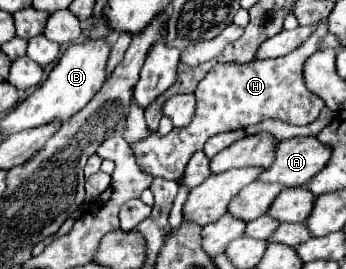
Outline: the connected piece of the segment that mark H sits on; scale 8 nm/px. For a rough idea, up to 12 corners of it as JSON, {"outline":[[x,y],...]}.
{"outline":[[324,19],[298,49],[214,65],[186,129],[132,145],[152,177],[178,181],[212,135],[264,119],[312,123],[324,101],[304,85]]}

